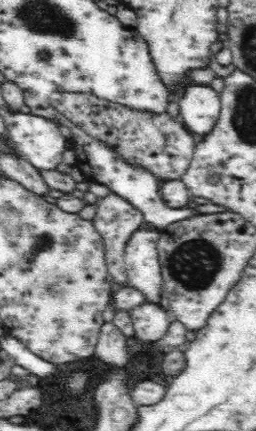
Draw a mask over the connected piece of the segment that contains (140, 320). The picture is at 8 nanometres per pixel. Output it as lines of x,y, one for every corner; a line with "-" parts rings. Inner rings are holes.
152,301
131,308
133,337
142,341
157,341
166,334
173,322
170,311

